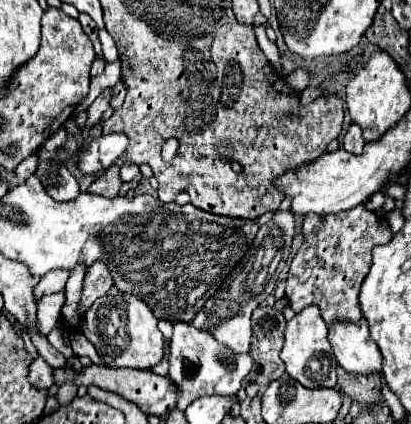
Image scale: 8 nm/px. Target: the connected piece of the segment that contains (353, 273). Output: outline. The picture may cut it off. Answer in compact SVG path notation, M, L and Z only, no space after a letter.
M363 203L341 211L333 215L315 215L309 213L305 215L303 221L303 245L297 251L297 255L291 261L289 267L289 277L287 277L287 287L285 287L285 297L289 299L289 305L295 313L305 309L307 305L317 305L321 309L321 317L325 319L327 327L333 327L339 321L345 323L357 323L361 319L361 307L359 307L359 287L369 271L371 265L371 249L381 243L389 243L393 239L393 231L387 225L385 219L379 219L373 211L369 211Z

